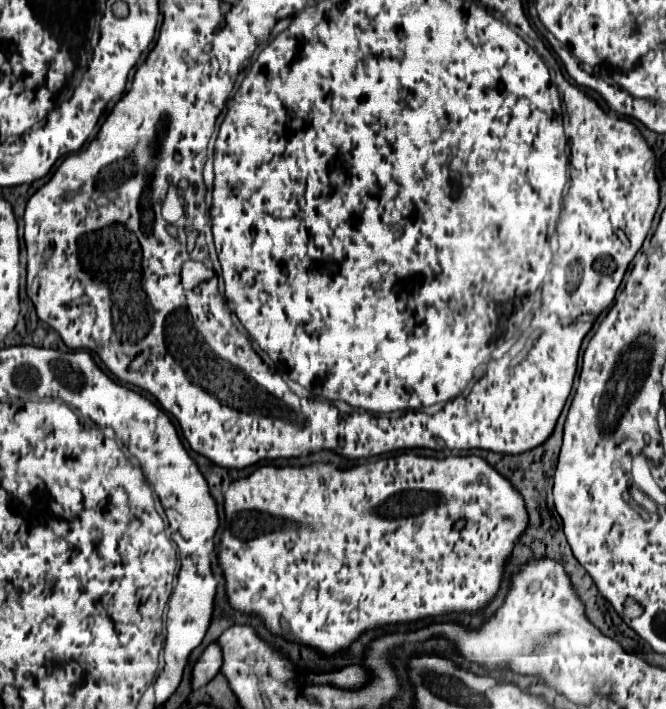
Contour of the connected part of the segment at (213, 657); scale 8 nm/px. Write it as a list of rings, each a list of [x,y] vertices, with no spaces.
[[[212,642],[202,656],[198,658],[194,670],[192,670],[192,686],[202,688],[206,686],[218,672],[220,672],[220,664],[222,664],[222,652],[220,652],[220,644]]]

